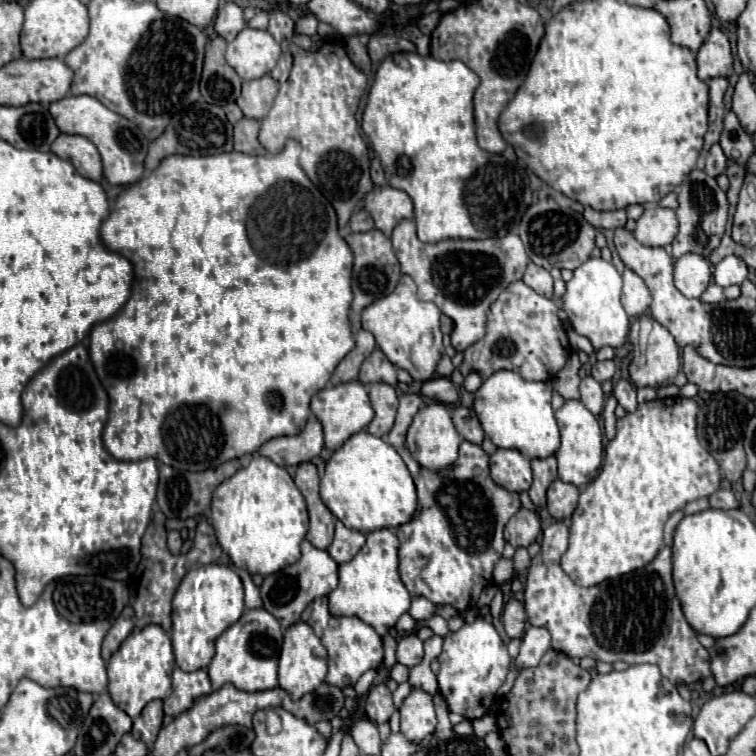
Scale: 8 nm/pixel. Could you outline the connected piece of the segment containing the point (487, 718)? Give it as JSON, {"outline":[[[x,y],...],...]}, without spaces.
{"outline":[[[484,715],[484,717],[476,719],[476,721],[472,721],[472,725],[474,725],[474,733],[476,733],[478,737],[484,737],[484,735],[490,733],[490,731],[498,731],[496,717],[494,717],[494,715]]]}

